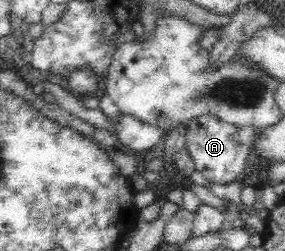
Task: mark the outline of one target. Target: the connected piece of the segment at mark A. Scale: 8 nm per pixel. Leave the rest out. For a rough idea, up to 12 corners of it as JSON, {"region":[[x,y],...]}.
{"region":[[212,115],[187,124],[196,172],[230,184],[259,130]]}

